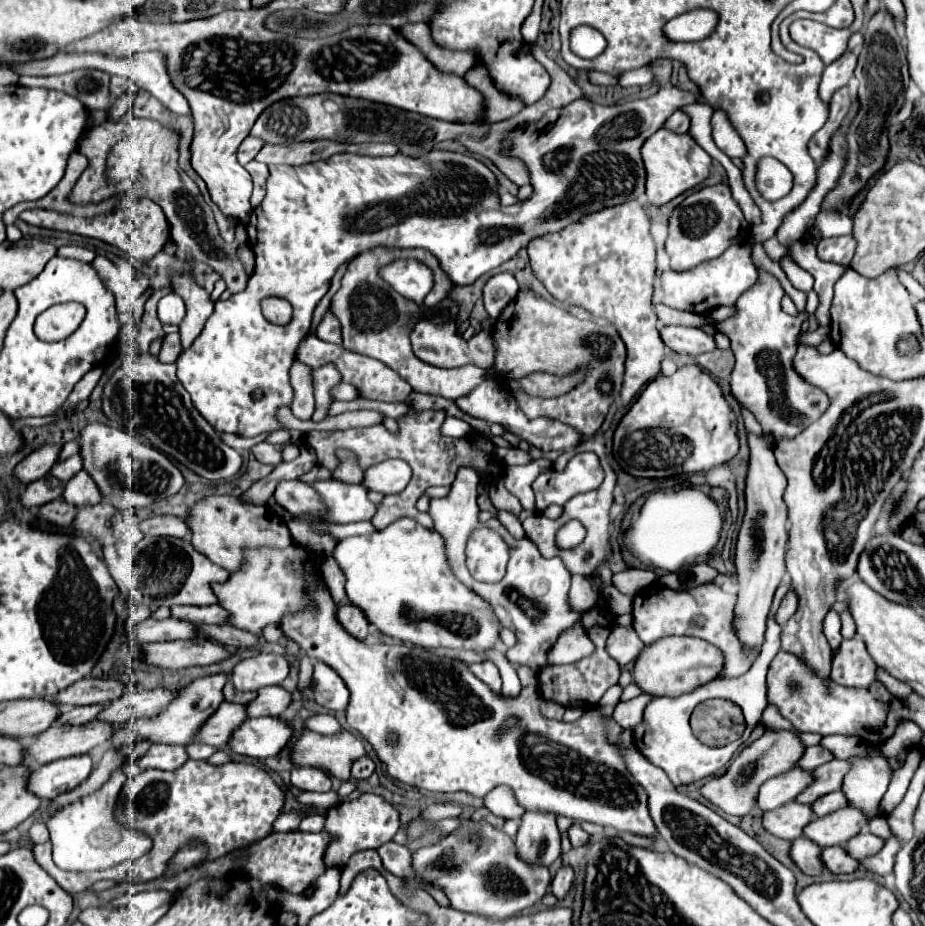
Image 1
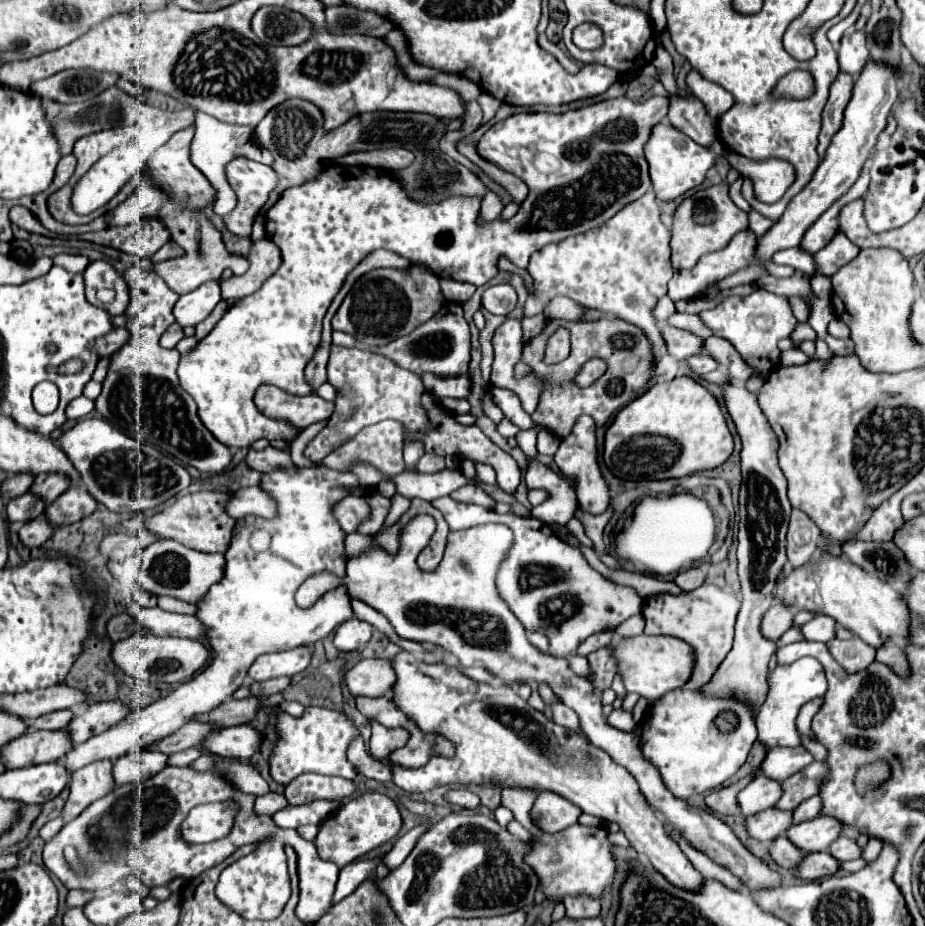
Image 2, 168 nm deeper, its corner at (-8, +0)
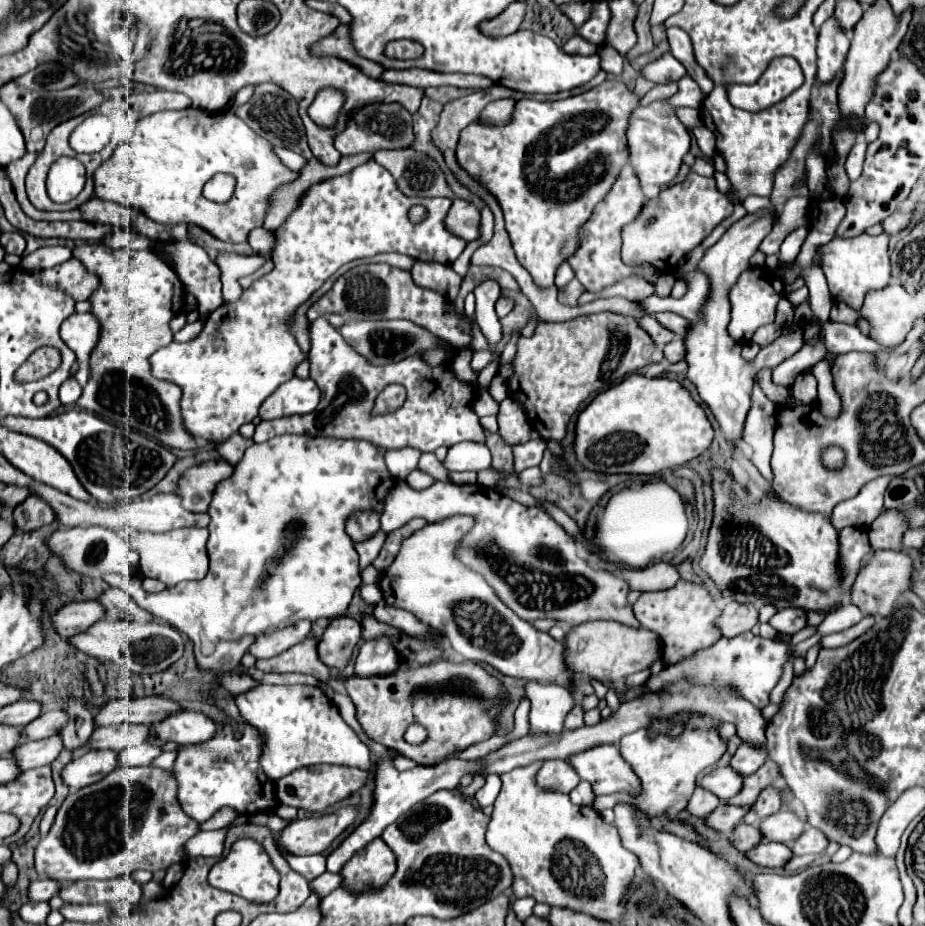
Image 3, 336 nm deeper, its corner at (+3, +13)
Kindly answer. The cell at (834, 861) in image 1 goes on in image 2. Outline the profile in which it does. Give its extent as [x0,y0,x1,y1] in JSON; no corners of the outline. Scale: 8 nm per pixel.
[795,852,839,880]

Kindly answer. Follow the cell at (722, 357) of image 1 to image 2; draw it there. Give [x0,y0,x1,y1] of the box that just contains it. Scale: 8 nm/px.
[687,354,717,376]

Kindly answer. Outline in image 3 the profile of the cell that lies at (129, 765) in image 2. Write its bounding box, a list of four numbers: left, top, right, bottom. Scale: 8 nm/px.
[62,749,120,789]

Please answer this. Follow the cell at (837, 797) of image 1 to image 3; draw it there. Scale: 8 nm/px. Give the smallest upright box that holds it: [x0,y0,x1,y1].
[744,787,784,825]

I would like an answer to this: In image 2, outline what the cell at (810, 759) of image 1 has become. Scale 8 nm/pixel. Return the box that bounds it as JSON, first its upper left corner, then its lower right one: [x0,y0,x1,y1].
[759,746,813,782]

